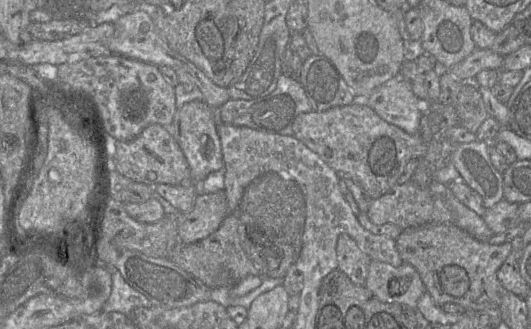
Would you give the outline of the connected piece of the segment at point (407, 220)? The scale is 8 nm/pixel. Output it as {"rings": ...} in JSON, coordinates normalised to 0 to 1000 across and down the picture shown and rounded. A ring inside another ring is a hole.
{"rings":[[[778,553],[746,559],[733,584],[710,605],[702,605],[689,644],[697,672],[708,684],[736,678],[755,696],[800,684],[814,672],[817,599],[808,574],[789,571]]]}

